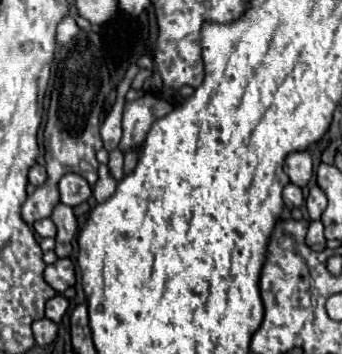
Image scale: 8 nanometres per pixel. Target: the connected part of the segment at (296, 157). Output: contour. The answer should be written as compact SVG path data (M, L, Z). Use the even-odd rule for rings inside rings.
M309 152L289 154L285 160L285 170L287 170L287 176L291 178L291 184L295 184L299 188L307 186L307 182L311 180L311 174L313 174L313 164L311 164Z

